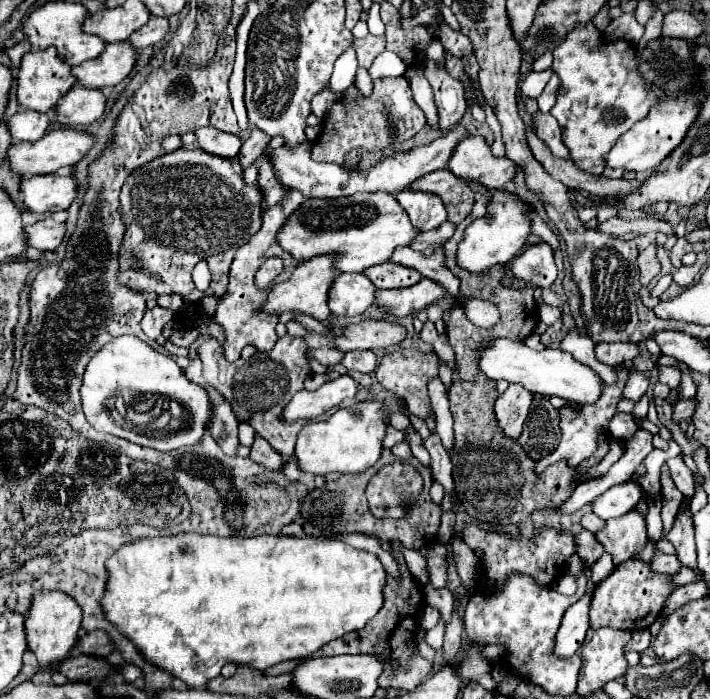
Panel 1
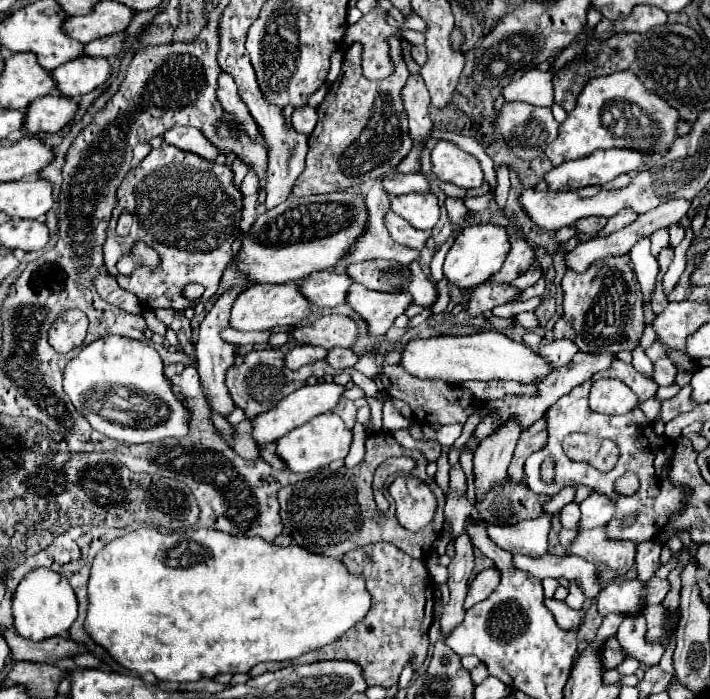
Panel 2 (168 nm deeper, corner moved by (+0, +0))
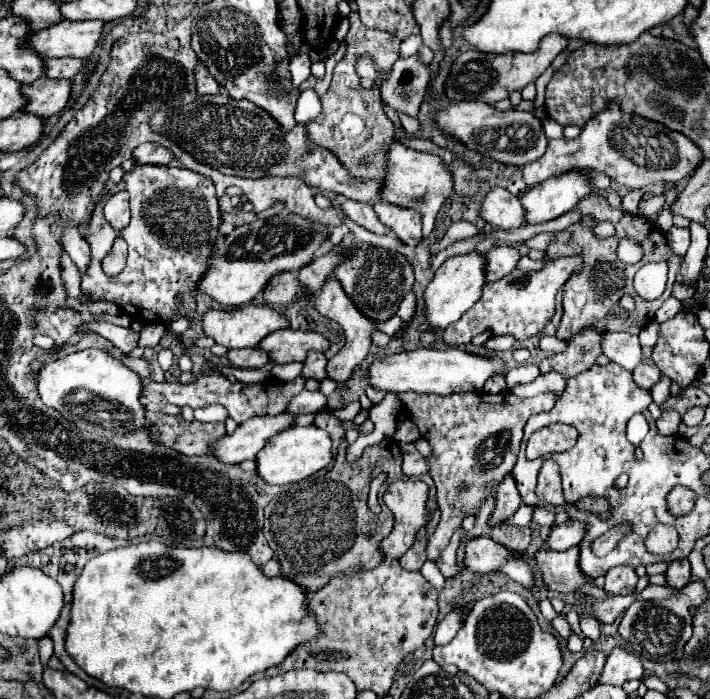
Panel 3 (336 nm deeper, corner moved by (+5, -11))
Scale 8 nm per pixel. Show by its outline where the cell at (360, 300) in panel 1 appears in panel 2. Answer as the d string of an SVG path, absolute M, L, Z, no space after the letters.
M321 271L321 273L311 273L305 277L305 281L297 281L301 293L317 305L317 307L337 307L345 303L347 289L353 283L351 277L345 273L335 273L335 271Z

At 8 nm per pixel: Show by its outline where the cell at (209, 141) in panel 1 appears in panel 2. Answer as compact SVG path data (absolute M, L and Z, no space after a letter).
M173 127L173 129L167 129L163 133L163 141L181 149L181 151L187 151L187 153L195 153L199 157L205 157L207 161L215 159L219 155L219 149L213 147L201 131L193 129L193 127Z

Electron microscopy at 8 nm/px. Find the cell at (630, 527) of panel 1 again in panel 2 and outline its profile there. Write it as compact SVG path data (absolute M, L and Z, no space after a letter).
M605 527L579 531L569 547L569 555L579 555L597 567L597 577L605 583L619 581L635 563L635 543L609 541Z

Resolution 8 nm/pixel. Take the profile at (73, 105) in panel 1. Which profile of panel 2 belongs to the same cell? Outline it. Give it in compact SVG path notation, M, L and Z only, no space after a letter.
M45 95L33 101L25 111L25 133L41 135L41 133L57 133L63 129L75 115L77 103L69 97L61 95Z

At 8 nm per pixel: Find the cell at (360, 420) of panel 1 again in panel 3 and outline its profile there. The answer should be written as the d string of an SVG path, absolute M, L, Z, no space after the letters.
M296 426L290 428L288 432L282 432L280 436L276 436L276 440L270 440L260 452L258 452L258 474L262 480L266 480L268 484L292 484L292 482L300 482L312 474L316 474L318 470L326 468L334 458L332 452L332 440L330 434L318 426Z

